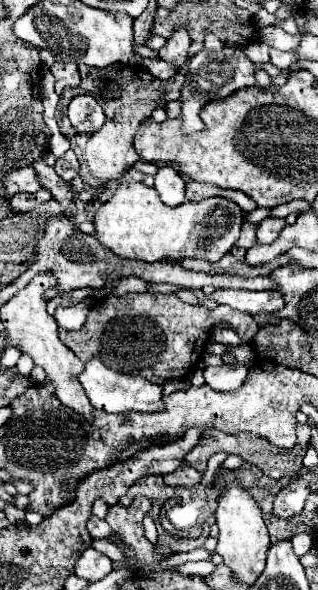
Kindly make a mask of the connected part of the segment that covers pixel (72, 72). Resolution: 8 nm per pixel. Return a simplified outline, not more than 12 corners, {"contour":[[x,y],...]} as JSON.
{"contour":[[55,61],[51,73],[55,77],[57,95],[65,87],[79,85],[75,63]]}

